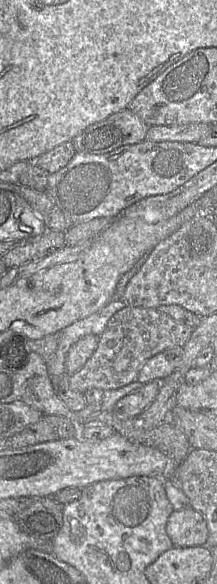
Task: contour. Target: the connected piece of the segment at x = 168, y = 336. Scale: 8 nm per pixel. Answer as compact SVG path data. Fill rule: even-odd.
M126 306L111 317L99 336L95 352L78 372L70 376L69 386L82 394L91 388L105 391L124 387L137 381L139 371L151 357L171 347L183 348L192 330L156 308Z

